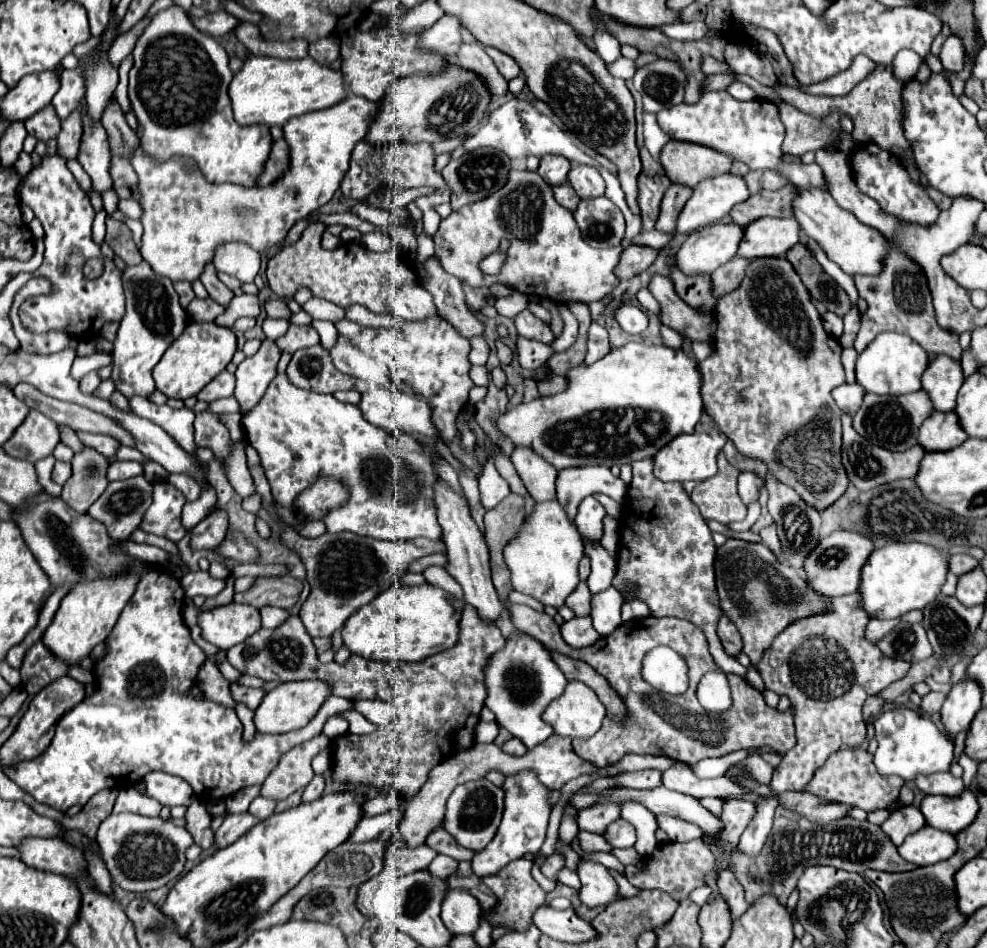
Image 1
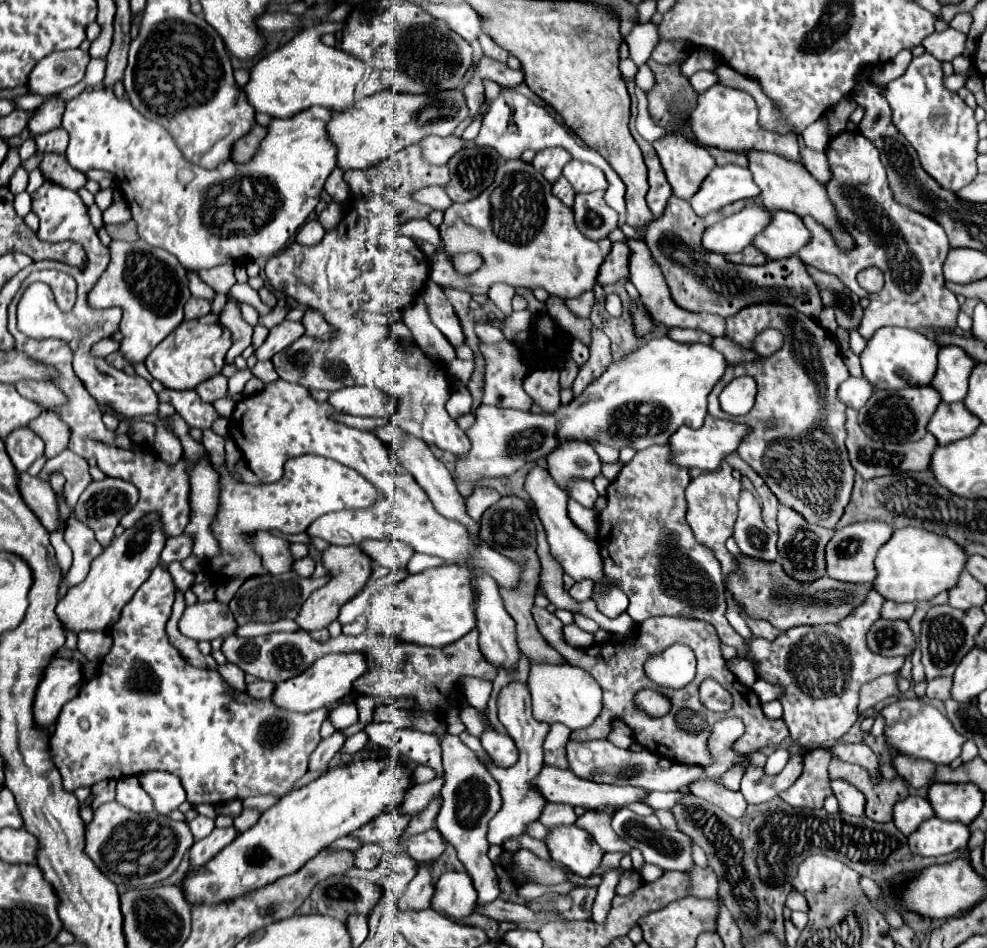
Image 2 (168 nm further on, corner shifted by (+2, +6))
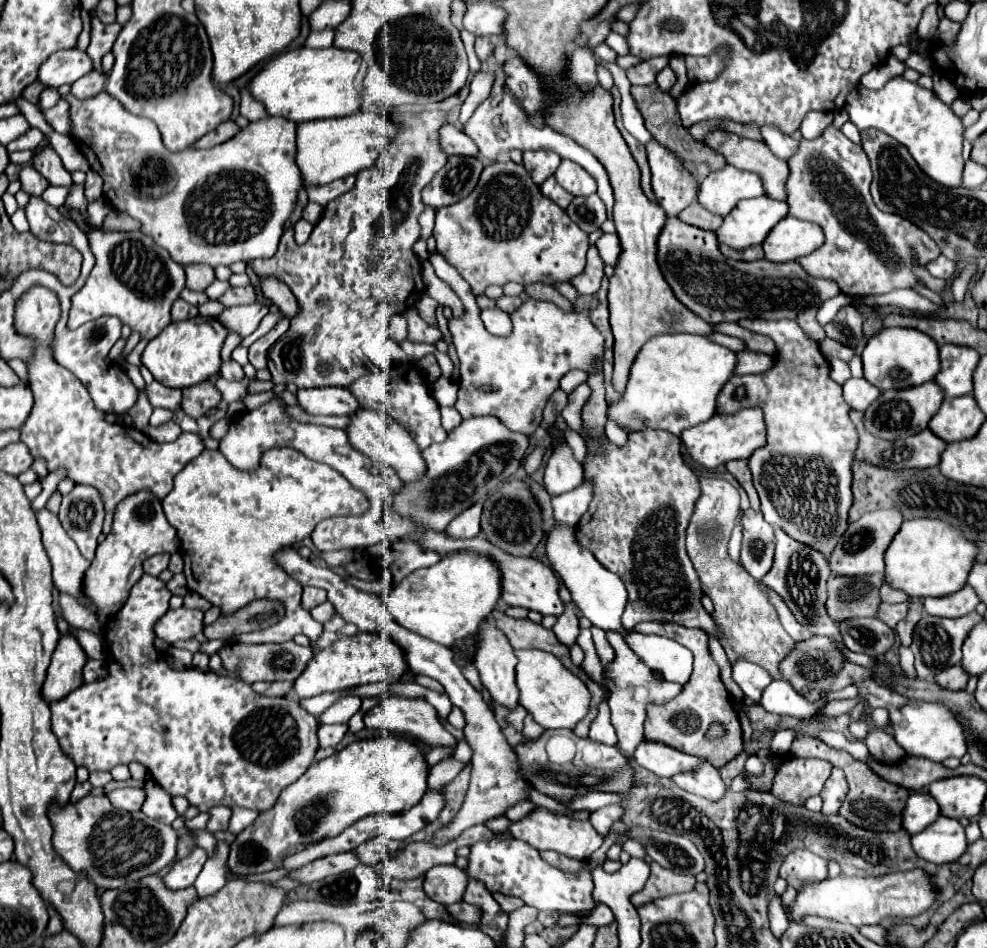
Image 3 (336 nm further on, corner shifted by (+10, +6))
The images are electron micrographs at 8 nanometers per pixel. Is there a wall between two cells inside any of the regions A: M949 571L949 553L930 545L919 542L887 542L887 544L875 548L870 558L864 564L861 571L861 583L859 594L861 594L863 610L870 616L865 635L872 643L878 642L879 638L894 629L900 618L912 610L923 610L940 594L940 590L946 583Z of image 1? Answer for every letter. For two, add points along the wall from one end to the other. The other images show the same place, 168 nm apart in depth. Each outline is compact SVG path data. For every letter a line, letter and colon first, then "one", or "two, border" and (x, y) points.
A: two, border (871, 618), (885, 619), (898, 618)

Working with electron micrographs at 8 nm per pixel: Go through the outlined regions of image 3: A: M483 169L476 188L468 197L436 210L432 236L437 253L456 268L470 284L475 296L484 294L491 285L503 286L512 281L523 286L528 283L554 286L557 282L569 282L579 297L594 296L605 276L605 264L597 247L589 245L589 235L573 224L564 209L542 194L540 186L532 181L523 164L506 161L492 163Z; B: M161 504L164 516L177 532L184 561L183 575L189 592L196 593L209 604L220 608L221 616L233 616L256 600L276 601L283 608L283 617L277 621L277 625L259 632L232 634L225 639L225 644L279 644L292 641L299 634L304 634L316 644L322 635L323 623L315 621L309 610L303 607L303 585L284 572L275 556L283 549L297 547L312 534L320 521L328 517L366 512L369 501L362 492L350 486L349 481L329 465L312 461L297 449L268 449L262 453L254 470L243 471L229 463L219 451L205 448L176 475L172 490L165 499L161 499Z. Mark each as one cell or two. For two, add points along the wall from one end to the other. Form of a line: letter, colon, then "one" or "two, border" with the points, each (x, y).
A: two, border (590, 245), (587, 248), (584, 268), (569, 282)
B: one

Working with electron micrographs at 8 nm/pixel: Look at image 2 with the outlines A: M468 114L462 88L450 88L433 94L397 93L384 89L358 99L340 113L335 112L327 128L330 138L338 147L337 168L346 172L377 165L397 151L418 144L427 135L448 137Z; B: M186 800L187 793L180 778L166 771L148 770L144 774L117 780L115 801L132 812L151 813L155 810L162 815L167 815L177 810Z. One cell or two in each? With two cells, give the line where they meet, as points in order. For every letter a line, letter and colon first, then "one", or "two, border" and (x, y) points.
A: one
B: two, border (137, 776), (136, 778), (143, 790), (150, 797), (154, 809)

